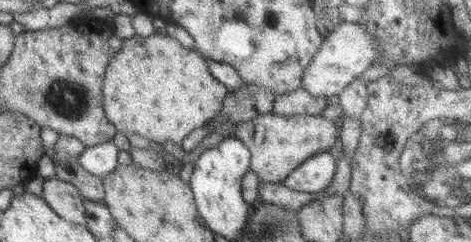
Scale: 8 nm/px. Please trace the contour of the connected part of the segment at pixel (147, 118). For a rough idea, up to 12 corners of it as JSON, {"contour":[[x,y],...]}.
{"contour":[[169,35],[125,39],[107,118],[180,145],[227,98],[199,52]]}

